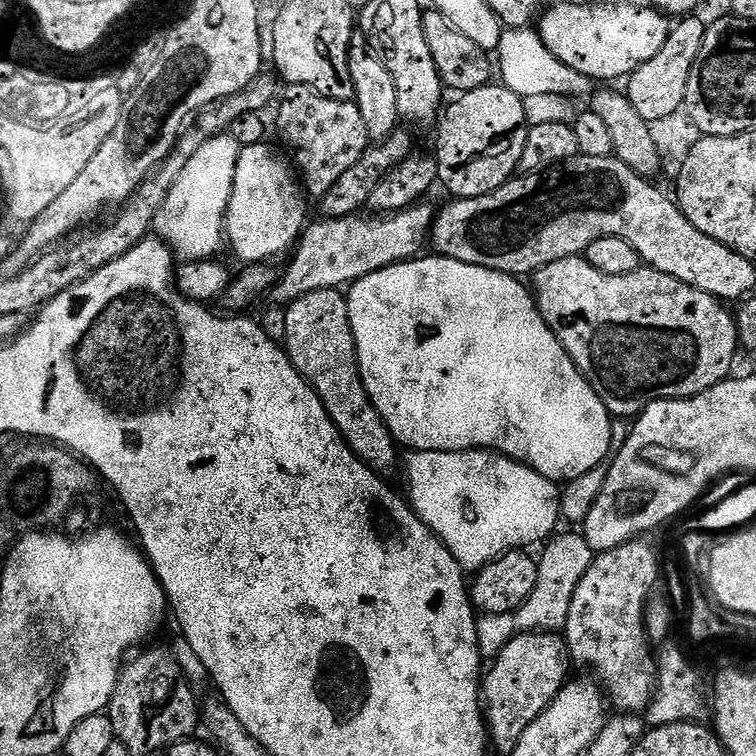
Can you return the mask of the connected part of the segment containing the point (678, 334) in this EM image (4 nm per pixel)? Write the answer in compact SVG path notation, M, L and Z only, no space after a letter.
M583 255L562 258L558 262L550 262L550 266L540 269L535 273L536 288L534 295L536 303L540 306L542 318L550 326L550 330L558 339L560 344L568 352L568 356L576 363L576 369L582 373L592 385L592 389L600 395L600 401L607 406L609 413L613 417L629 416L635 417L644 411L647 404L653 400L688 400L696 396L699 392L704 392L708 388L713 388L716 384L721 384L729 379L732 368L732 359L738 353L738 341L736 339L736 321L731 311L727 312L725 305L717 300L715 296L706 294L689 284L683 284L678 278L670 274L662 274L655 268L642 266L636 272L622 274L621 276L604 276L590 262L584 259Z

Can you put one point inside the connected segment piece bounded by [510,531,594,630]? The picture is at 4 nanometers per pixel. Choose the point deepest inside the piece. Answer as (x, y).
(566, 558)

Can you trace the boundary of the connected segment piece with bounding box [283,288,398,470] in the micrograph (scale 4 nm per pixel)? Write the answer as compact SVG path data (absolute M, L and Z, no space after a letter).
M334 288L314 290L298 298L293 304L287 305L284 317L286 318L286 334L283 343L286 345L292 365L316 389L316 393L324 404L324 409L328 411L328 417L335 422L338 431L344 435L344 440L351 446L353 454L373 470L394 467L398 441L391 430L384 425L384 419L378 414L378 410L372 405L372 399L368 397L368 391L364 389L364 379L360 377L360 364L356 360L356 343L350 326L347 295Z

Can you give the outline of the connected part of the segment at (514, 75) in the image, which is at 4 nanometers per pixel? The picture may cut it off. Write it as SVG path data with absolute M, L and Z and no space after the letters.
M505 27L500 34L499 56L498 72L499 75L500 72L504 75L503 87L517 92L522 97L533 96L534 94L558 94L569 98L589 95L590 81L588 77L578 74L578 70L566 66L566 62L559 60L546 47L544 39L540 37L540 33L535 27Z

